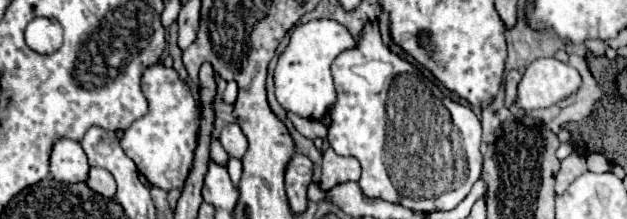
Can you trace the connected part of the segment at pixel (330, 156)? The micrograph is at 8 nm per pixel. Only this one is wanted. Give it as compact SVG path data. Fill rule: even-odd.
M330 146L324 152L324 166L320 184L324 190L340 184L340 182L358 182L360 180L360 164L354 157L344 157L336 154Z

